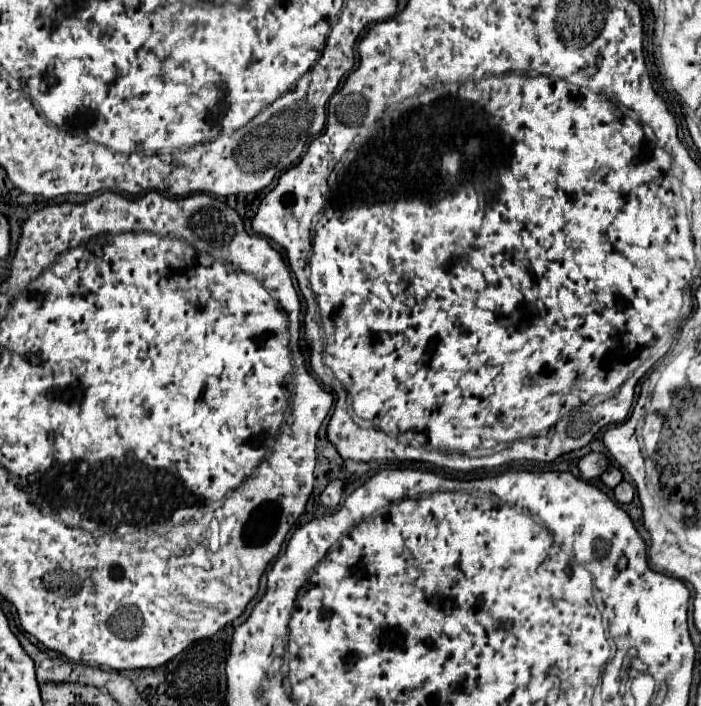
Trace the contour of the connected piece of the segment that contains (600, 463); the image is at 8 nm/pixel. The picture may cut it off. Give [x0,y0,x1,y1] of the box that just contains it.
[579,452,609,480]

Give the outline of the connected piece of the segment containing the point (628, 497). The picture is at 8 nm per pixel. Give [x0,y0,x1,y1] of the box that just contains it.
[613,480,635,504]

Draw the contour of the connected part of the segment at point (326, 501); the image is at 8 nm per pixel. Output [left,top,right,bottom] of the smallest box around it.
[321,480,343,508]

